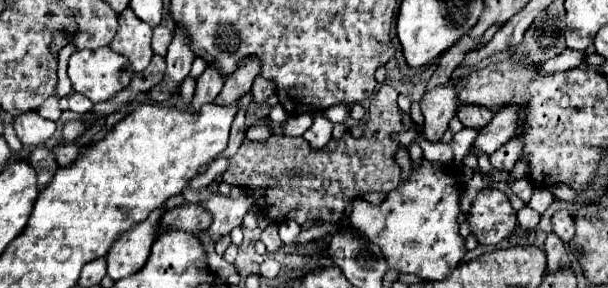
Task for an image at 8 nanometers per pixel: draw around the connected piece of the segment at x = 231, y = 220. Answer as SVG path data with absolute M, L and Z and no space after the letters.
M210 194L202 200L202 206L212 214L212 226L208 228L208 236L212 242L218 242L228 236L232 228L242 224L244 214L250 212L252 198L248 198L248 194L240 194L236 198Z

